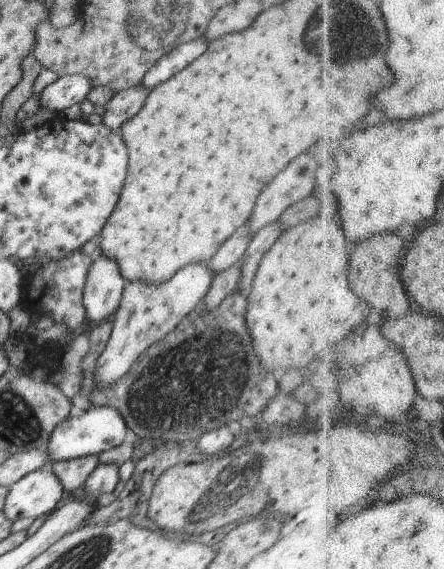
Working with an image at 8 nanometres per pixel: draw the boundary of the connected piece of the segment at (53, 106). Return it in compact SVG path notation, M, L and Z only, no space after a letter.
M81 74L61 76L42 90L39 108L45 107L60 115L64 109L85 101L91 88L91 82Z

